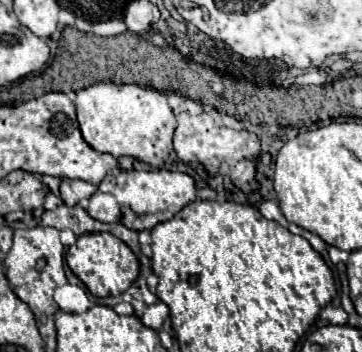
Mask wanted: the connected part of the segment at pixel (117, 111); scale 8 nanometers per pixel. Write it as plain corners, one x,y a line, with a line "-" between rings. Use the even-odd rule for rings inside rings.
101,82
77,92
75,108
83,140
97,152
111,154
113,158
133,156
151,166
161,166
173,150
171,138
177,122
165,92
135,84

